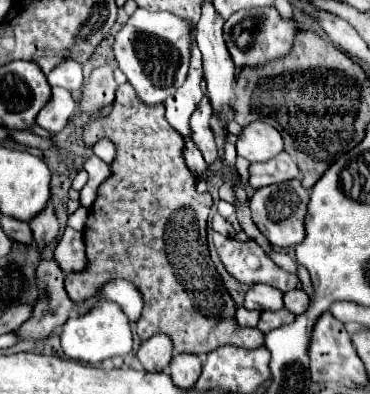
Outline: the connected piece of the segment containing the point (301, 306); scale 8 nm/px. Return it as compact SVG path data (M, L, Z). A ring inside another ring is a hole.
M300 287L294 289L294 291L284 293L284 307L286 307L290 313L300 315L302 311L308 309L308 305L310 305L310 297L308 297Z

